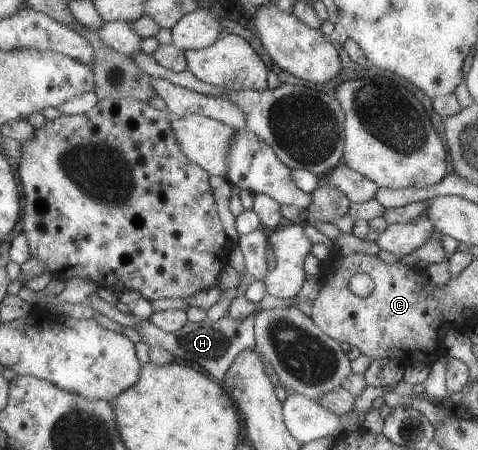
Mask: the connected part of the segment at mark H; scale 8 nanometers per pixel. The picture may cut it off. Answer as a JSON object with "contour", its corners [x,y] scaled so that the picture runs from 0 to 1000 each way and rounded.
{"contour":[[[544,682],[538,689],[529,689],[508,711],[487,711],[479,698],[471,698],[454,713],[431,709],[412,718],[391,713],[385,724],[364,738],[343,738],[310,711],[287,716],[274,729],[287,733],[287,742],[295,747],[295,760],[310,773],[320,769],[341,773],[362,791],[366,802],[400,809],[462,853],[464,842],[471,838],[471,827],[483,813],[483,804],[492,800],[492,791],[508,778],[531,773],[529,707],[546,689],[550,687]]]}

